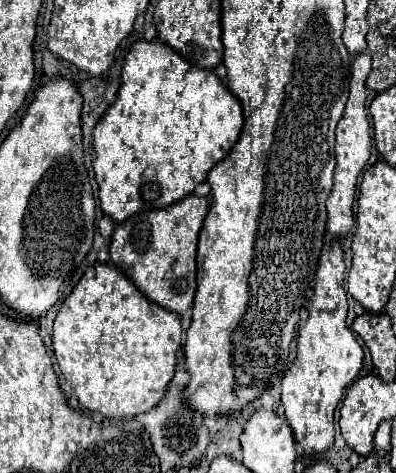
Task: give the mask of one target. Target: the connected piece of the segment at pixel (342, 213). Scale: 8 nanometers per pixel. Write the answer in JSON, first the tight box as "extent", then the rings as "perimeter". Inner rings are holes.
{"extent":[326,51,370,237],"perimeter":[[[364,51],[354,55],[352,63],[352,81],[350,81],[350,97],[346,101],[344,117],[336,127],[336,173],[334,173],[334,187],[326,201],[328,207],[328,235],[330,237],[346,237],[354,225],[354,193],[358,175],[364,169],[370,157],[370,123],[366,117],[366,77],[370,73],[370,55]]]}

